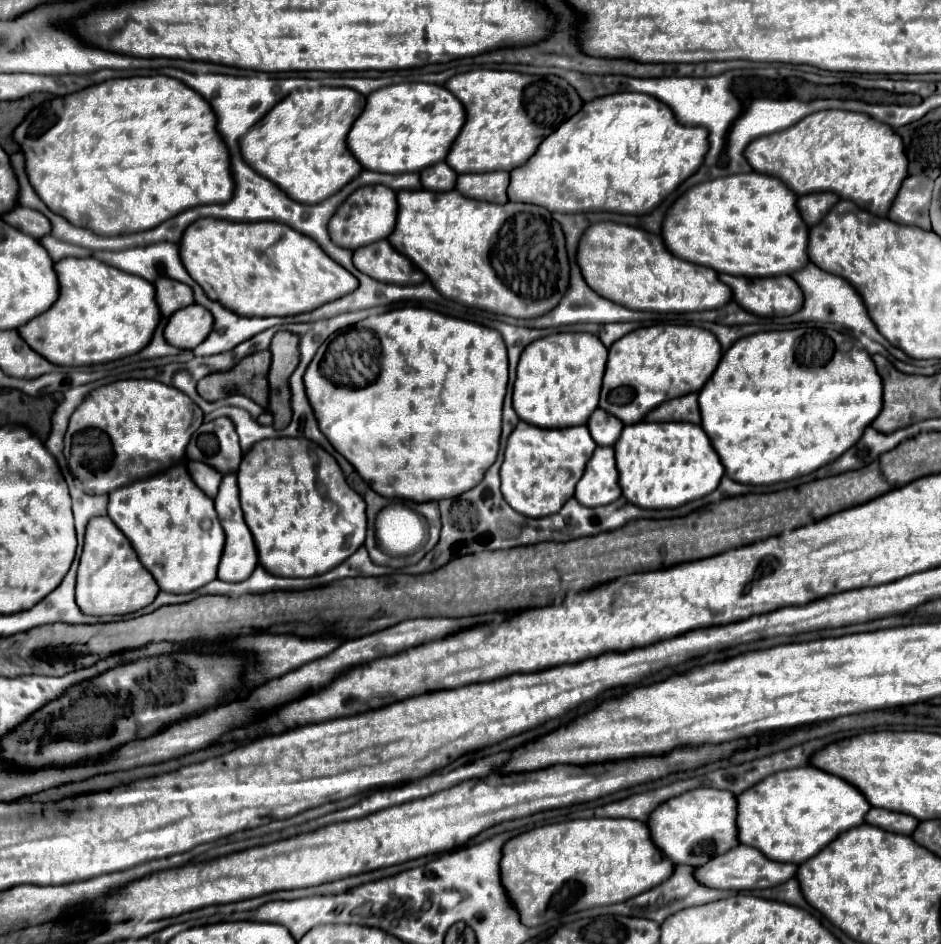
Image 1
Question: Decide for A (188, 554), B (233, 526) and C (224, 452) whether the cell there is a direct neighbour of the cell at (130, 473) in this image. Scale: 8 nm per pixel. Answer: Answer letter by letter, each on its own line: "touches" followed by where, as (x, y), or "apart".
A: touches (146, 477)
B: apart
C: touches (189, 441)

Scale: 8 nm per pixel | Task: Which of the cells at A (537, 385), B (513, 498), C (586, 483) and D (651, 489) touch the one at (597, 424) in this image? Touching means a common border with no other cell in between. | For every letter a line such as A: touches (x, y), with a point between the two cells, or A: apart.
A: touches (591, 414)
B: touches (591, 436)
C: touches (605, 446)
D: touches (619, 436)

